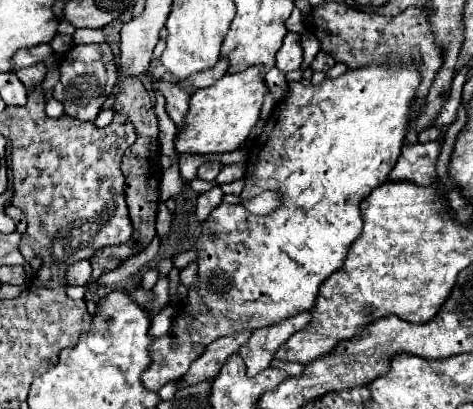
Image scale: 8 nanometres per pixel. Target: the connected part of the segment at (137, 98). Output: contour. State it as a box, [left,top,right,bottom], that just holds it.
[91,76,161,282]

